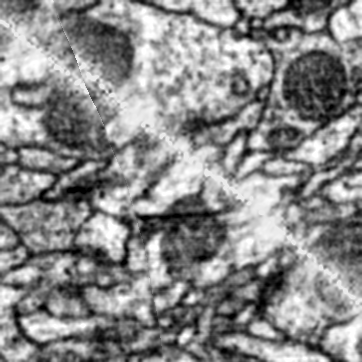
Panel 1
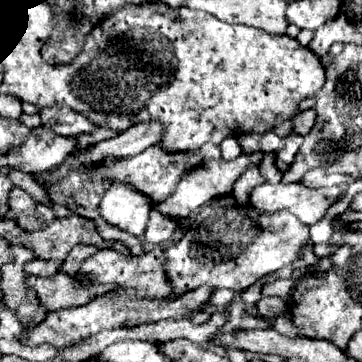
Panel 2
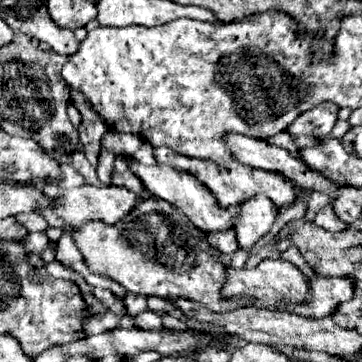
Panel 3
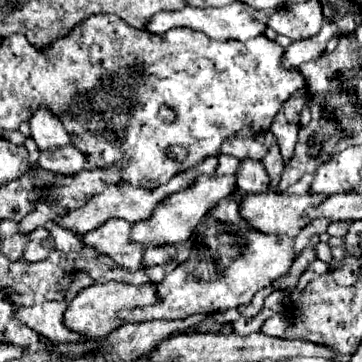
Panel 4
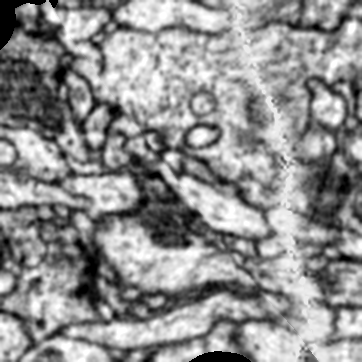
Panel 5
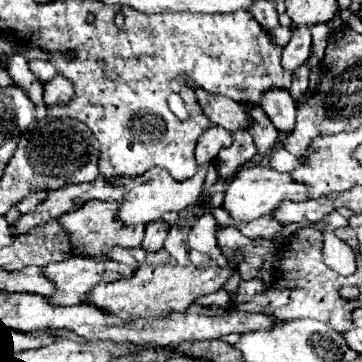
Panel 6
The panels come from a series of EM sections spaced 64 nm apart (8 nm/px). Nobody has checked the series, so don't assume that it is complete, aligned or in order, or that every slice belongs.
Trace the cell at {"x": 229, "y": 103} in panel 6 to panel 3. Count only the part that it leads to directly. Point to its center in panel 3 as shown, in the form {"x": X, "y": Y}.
{"x": 126, "y": 144}

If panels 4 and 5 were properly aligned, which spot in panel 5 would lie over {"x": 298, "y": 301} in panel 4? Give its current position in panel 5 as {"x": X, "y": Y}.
{"x": 78, "y": 281}

